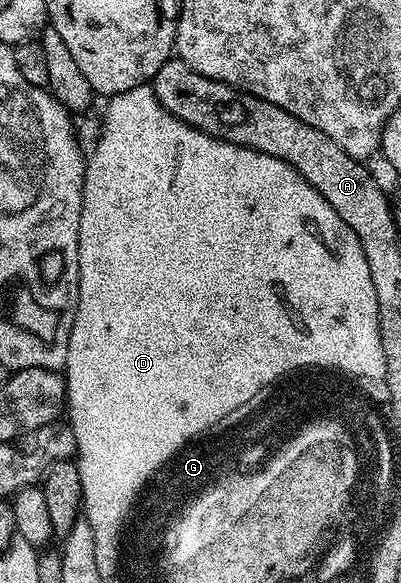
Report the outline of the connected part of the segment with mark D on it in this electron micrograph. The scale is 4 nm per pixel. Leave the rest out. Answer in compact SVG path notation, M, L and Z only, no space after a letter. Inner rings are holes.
M144 84L137 88L129 88L129 92L110 95L106 99L107 107L103 110L103 127L99 130L99 139L95 142L95 151L89 154L83 171L83 207L79 217L79 299L75 309L73 328L69 332L69 348L67 349L67 365L65 367L65 381L67 383L67 400L65 403L65 418L69 423L75 437L75 452L77 465L83 475L83 506L87 523L95 533L95 551L98 557L119 558L121 553L121 535L124 533L125 523L132 512L133 496L143 484L143 478L150 474L151 469L158 465L165 452L173 444L183 442L187 433L197 428L213 424L215 418L220 418L226 410L231 410L231 402L243 402L254 393L255 386L263 386L267 378L272 378L279 370L288 370L289 364L295 362L327 362L329 364L342 364L347 370L361 372L378 372L383 370L385 352L381 352L381 336L379 335L379 313L377 312L377 296L375 285L369 276L369 267L366 264L365 253L353 231L348 228L337 212L326 202L321 192L314 190L288 162L277 156L269 156L265 152L250 150L237 144L229 144L220 138L209 136L189 124L185 124L177 116L173 116L157 100L154 89Z

